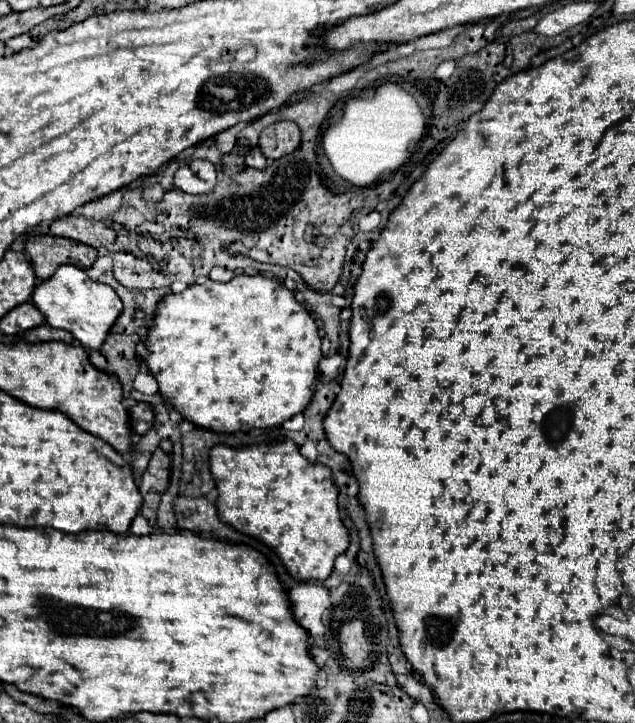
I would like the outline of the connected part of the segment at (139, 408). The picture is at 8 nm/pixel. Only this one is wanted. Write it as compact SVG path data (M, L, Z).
M138 402L134 408L128 410L130 414L130 424L132 424L132 432L134 434L146 434L152 424L154 424L154 418L152 418L152 406L144 404L144 402Z

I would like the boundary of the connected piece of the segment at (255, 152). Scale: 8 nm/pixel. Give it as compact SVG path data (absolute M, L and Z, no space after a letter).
M252 148L252 150L248 152L248 156L246 156L246 166L258 168L258 170L266 168L266 158L264 158L264 154L260 152L260 148Z

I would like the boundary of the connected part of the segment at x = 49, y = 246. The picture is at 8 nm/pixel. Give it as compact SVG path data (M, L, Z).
M52 234L30 236L26 240L26 254L30 256L38 280L48 280L62 264L90 268L98 258L92 246Z

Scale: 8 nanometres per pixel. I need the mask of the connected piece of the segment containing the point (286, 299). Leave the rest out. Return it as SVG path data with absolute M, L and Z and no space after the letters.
M240 274L226 284L208 280L206 284L192 284L180 294L164 296L156 308L154 326L144 340L148 350L144 360L160 386L162 398L166 398L184 420L212 432L234 434L252 428L280 426L308 406L322 358L320 342L316 322L304 306L296 302L294 292L260 274Z

